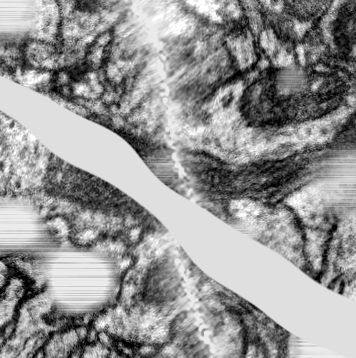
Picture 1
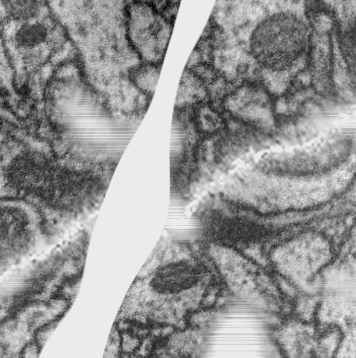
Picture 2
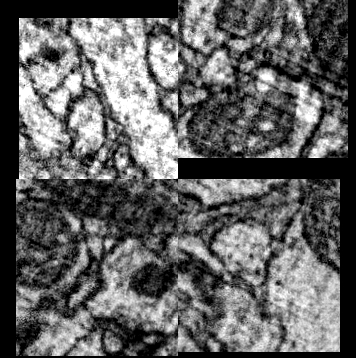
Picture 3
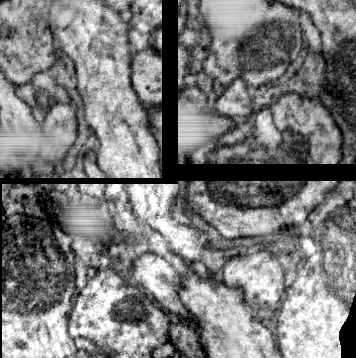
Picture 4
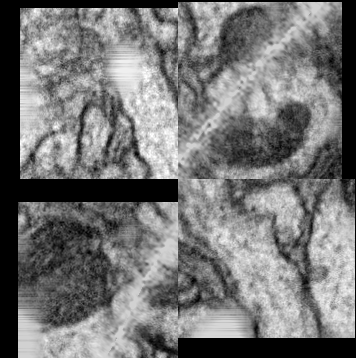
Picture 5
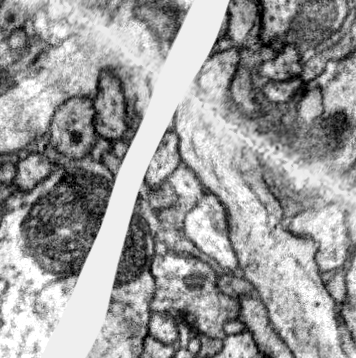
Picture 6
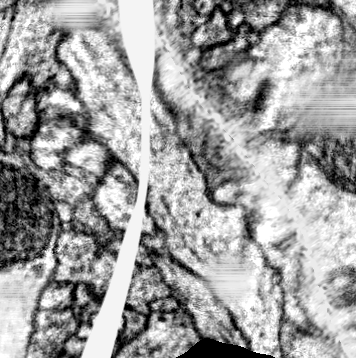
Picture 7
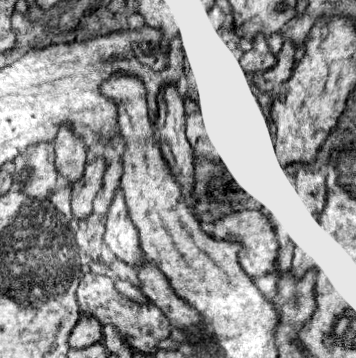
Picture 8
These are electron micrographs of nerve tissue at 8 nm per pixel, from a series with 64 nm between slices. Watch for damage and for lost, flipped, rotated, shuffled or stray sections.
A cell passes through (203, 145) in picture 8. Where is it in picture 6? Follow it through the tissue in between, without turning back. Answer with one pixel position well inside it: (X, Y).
(242, 85)

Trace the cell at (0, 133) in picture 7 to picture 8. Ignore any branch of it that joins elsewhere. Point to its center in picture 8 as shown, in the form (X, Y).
(35, 173)

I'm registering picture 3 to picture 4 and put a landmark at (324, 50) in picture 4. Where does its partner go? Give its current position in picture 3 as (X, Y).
(302, 9)

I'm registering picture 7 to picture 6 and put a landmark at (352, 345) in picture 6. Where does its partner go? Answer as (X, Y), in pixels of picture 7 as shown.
(301, 321)

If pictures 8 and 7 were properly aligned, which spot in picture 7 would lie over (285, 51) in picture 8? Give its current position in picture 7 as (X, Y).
(247, 22)

